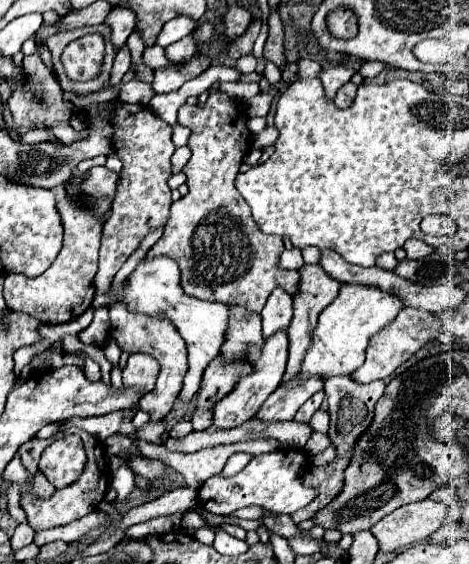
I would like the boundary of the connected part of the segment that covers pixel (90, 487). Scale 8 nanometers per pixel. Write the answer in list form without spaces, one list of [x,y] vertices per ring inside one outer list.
[[[84,440],[84,450],[86,450],[88,460],[86,460],[84,474],[76,482],[72,482],[66,488],[56,490],[52,494],[52,498],[36,498],[32,494],[26,494],[20,500],[20,506],[24,508],[24,512],[28,516],[28,524],[34,528],[35,532],[70,524],[70,522],[94,512],[98,508],[98,504],[102,502],[104,492],[108,488],[108,466],[104,460],[104,456],[106,456],[104,448],[100,448],[98,440]]]

